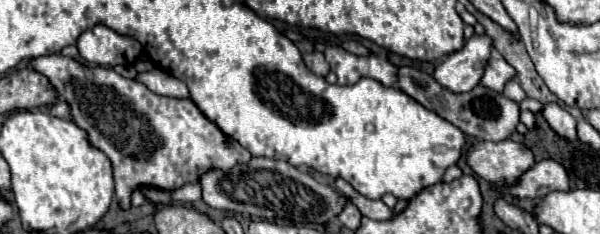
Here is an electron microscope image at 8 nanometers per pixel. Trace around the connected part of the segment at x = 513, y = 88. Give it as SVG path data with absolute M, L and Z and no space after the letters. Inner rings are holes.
M508 81L506 87L504 87L504 95L506 95L508 99L512 99L512 101L518 101L518 103L526 99L526 93L524 93L524 89L520 87L518 81Z

